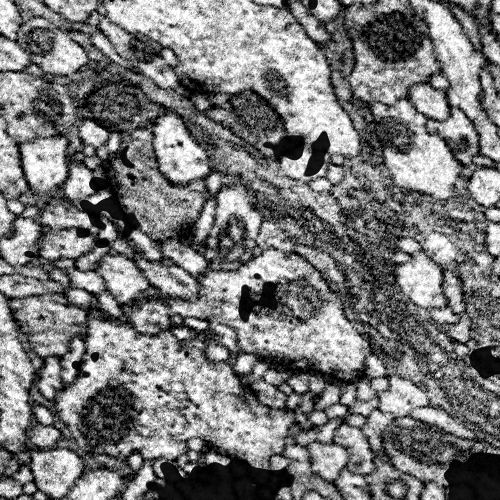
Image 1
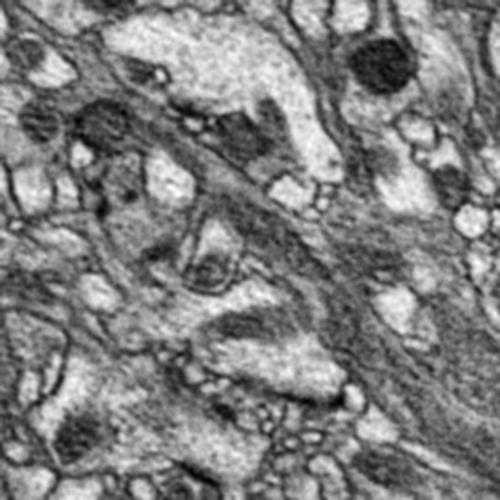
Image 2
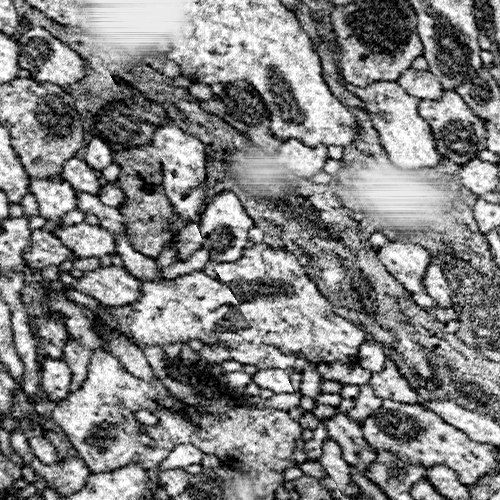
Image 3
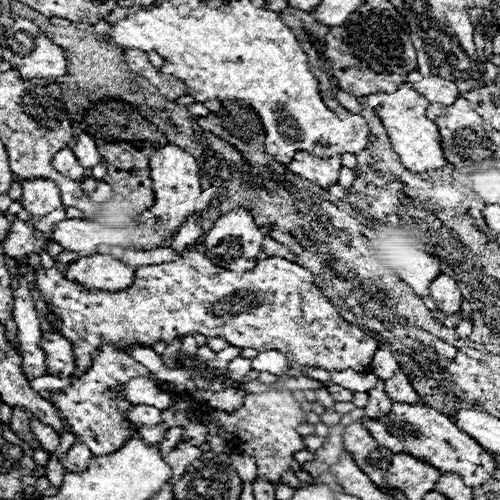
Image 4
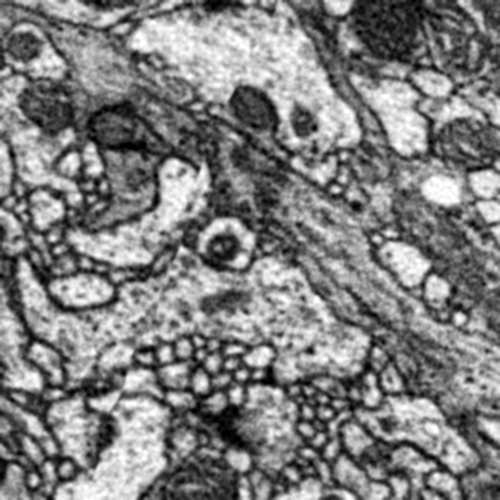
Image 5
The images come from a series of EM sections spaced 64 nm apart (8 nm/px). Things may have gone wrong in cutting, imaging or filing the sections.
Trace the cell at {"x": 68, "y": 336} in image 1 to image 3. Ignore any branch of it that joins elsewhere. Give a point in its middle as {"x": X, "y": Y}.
{"x": 52, "y": 333}

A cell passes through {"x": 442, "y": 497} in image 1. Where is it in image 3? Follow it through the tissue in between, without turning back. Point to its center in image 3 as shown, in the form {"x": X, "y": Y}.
{"x": 424, "y": 494}

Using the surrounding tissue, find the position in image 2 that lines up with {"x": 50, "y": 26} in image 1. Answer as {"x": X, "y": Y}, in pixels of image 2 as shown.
{"x": 43, "y": 41}

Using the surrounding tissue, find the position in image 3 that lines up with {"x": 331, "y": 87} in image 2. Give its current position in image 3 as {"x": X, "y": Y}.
{"x": 335, "y": 49}

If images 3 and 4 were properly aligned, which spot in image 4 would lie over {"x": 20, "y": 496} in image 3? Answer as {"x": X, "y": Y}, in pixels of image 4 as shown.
{"x": 23, "y": 481}

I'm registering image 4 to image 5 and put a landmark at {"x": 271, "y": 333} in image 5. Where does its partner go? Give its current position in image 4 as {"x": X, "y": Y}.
{"x": 275, "y": 338}

